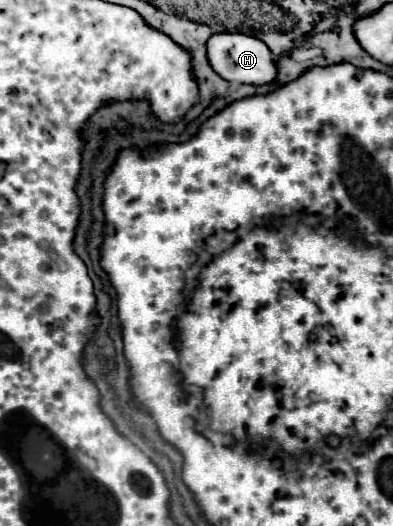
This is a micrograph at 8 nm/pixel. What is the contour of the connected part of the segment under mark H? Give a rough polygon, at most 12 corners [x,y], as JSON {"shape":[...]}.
{"shape":[[212,33],[210,67],[226,81],[276,79],[272,53],[254,35]]}

